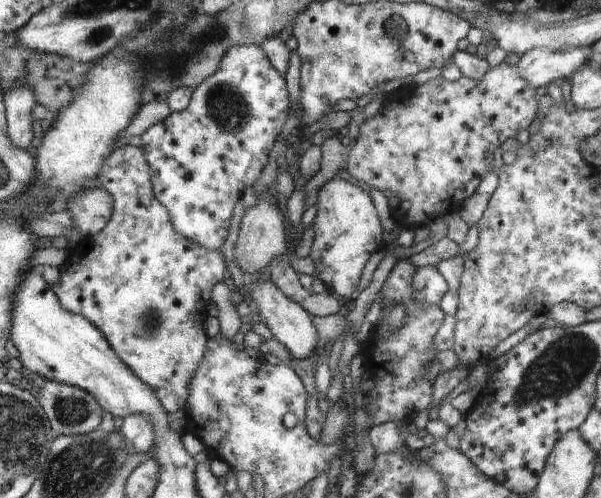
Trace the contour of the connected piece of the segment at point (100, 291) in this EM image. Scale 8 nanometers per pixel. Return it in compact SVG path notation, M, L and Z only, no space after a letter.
M126 145L117 148L108 157L108 160L104 161L98 178L103 188L114 197L115 208L112 213L112 219L108 221L108 224L96 236L91 237L89 242L87 240L79 241L70 249L65 263L61 267L58 267L60 271L59 280L52 289L56 293L63 309L69 310L74 314L81 314L92 322L94 326L97 326L97 329L101 330L101 333L107 338L112 348L116 350L117 355L133 369L136 376L141 378L141 381L144 381L151 387L164 409L169 412L175 412L187 406L192 377L205 352L207 352L207 337L205 337L203 323L205 323L205 317L207 317L207 305L212 300L211 288L217 282L223 282L228 278L228 270L225 266L221 250L210 250L193 240L188 240L172 226L167 208L153 193L149 173L149 164L145 159L145 152L141 146Z

